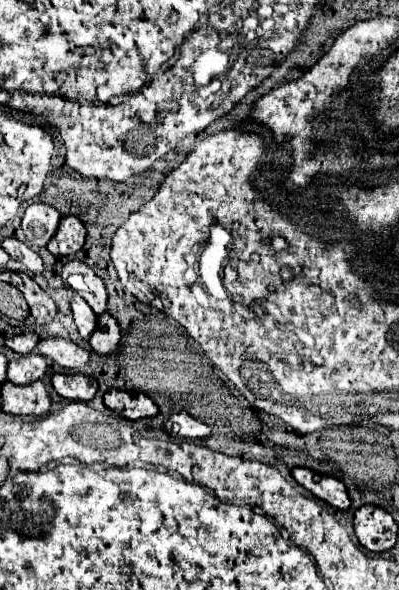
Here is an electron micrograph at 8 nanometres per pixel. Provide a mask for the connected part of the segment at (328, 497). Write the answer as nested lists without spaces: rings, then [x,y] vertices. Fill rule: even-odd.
[[[301,466],[293,468],[291,474],[303,488],[307,488],[313,496],[321,498],[323,502],[331,504],[333,508],[347,510],[351,506],[351,500],[347,496],[347,488],[337,478],[317,474],[317,472],[313,472],[309,468],[301,468]]]

